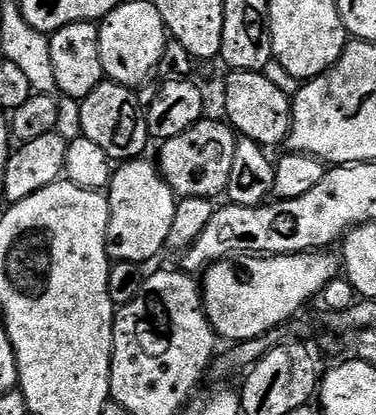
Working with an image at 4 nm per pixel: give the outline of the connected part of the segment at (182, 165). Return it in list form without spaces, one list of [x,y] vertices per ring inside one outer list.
[[[206,116],[196,122],[187,132],[174,138],[166,138],[160,143],[161,162],[159,169],[165,182],[178,199],[211,198],[220,199],[229,189],[231,166],[235,164],[238,135],[228,121],[216,122],[212,116]]]

